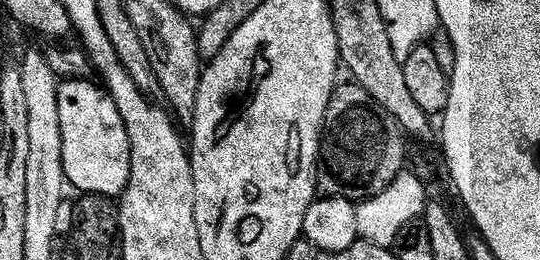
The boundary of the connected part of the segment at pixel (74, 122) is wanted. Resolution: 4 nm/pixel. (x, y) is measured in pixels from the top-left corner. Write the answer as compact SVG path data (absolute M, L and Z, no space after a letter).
M70 78L58 85L58 120L62 120L62 160L69 187L81 195L101 194L116 200L123 195L130 180L132 153L130 136L122 112L107 90L95 81Z

